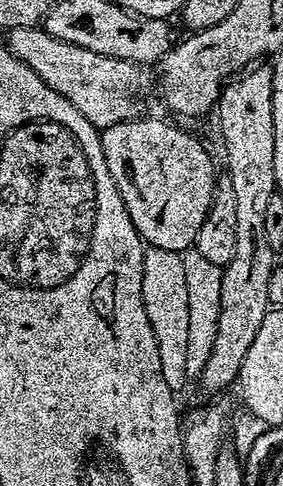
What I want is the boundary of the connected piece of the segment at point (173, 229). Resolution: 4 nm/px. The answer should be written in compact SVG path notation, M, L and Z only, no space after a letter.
M143 116L137 120L108 126L99 131L98 137L100 154L104 157L108 178L112 181L111 189L124 213L128 214L132 221L132 227L139 234L141 243L147 244L153 250L187 251L195 243L198 228L208 215L212 193L216 190L218 178L212 172L212 162L208 159L207 152L194 139L182 134L178 129Z

